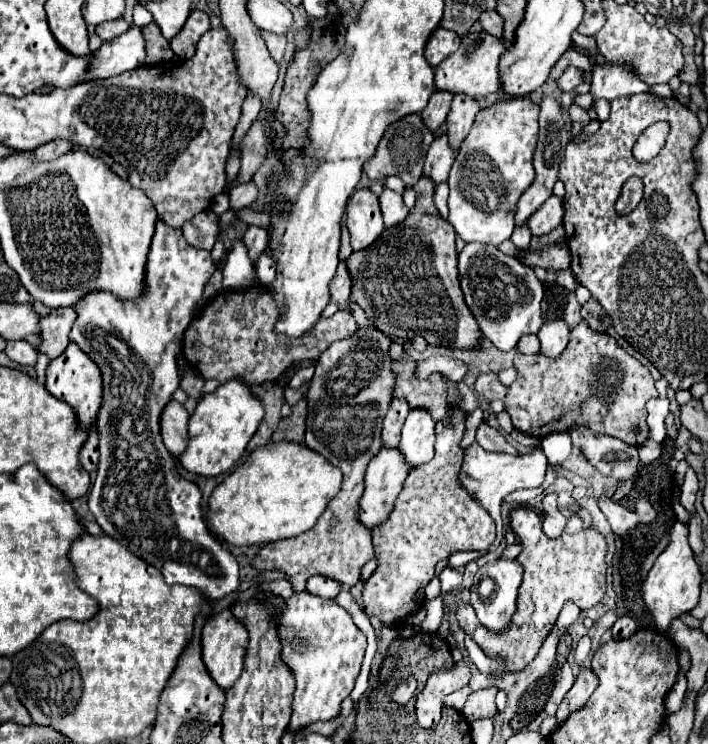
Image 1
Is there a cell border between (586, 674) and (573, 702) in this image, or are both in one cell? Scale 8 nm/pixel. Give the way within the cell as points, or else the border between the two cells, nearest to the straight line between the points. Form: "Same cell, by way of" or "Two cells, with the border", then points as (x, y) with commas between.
Same cell, by way of (580, 679)

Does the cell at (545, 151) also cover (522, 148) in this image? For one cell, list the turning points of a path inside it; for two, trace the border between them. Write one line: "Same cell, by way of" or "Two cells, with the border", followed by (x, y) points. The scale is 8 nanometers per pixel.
Two cells, with the border (516, 226), (514, 218), (519, 199), (535, 180), (533, 153), (537, 146), (539, 134), (538, 105)

